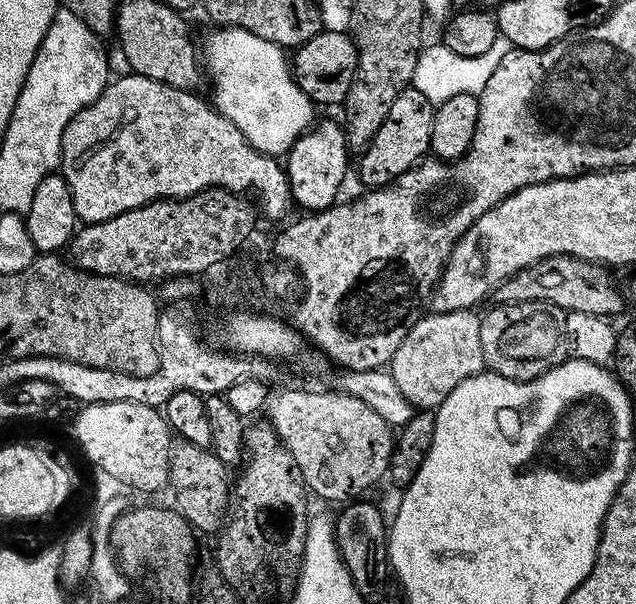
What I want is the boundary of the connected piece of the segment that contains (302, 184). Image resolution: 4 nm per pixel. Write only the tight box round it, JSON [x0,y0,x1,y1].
[283,119,349,213]

